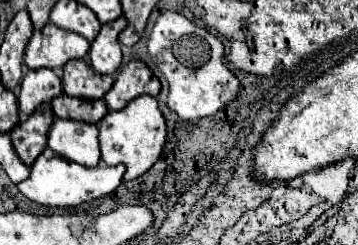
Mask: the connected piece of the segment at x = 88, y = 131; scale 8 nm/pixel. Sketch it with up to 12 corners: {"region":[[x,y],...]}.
{"region":[[56,118],[48,148],[82,166],[100,162],[96,124]]}

